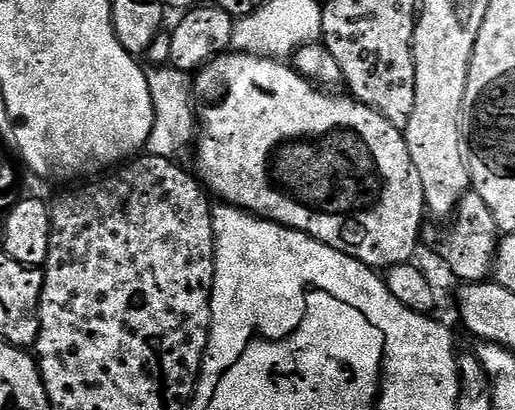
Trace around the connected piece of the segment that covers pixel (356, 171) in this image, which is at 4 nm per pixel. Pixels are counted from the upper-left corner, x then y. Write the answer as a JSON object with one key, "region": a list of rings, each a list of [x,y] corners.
{"region":[[[229,51],[221,56],[213,57],[195,74],[195,77],[195,96],[199,100],[201,97],[202,100],[212,104],[206,106],[204,110],[201,108],[198,113],[198,125],[202,132],[194,145],[197,169],[195,172],[213,198],[220,197],[216,199],[223,204],[232,205],[235,209],[242,209],[245,213],[252,214],[253,217],[305,233],[307,237],[321,241],[326,247],[334,247],[334,251],[342,255],[350,255],[358,259],[370,269],[387,271],[395,265],[409,264],[415,258],[412,256],[415,255],[416,248],[420,245],[420,224],[423,223],[424,217],[426,218],[422,179],[418,179],[418,171],[412,167],[410,151],[403,132],[398,127],[394,127],[394,123],[390,123],[378,111],[366,107],[351,95],[339,97],[336,91],[325,91],[313,85],[302,74],[297,73],[291,64],[280,59],[253,57],[250,53]]]}

